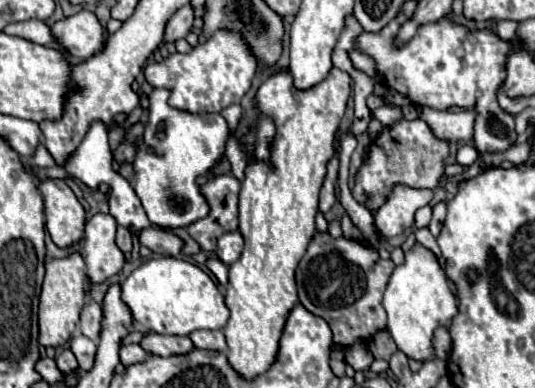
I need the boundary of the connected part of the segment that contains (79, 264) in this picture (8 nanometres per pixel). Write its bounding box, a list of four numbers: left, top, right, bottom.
[39,254,85,348]

